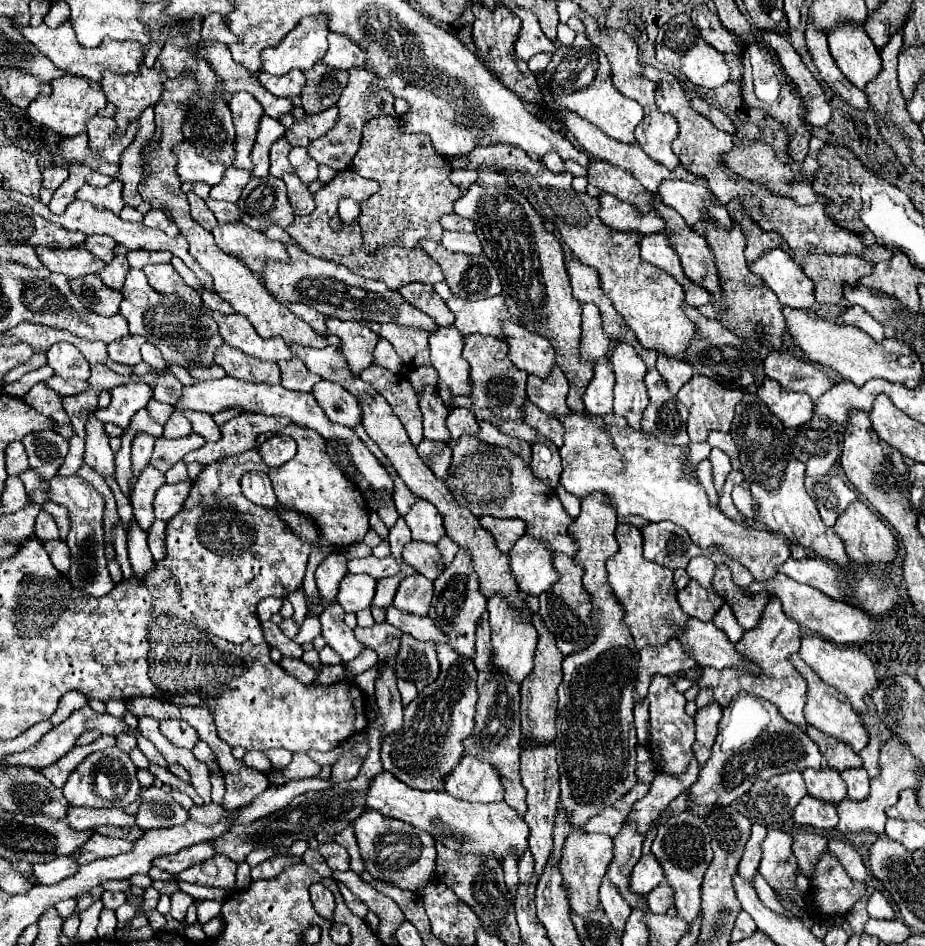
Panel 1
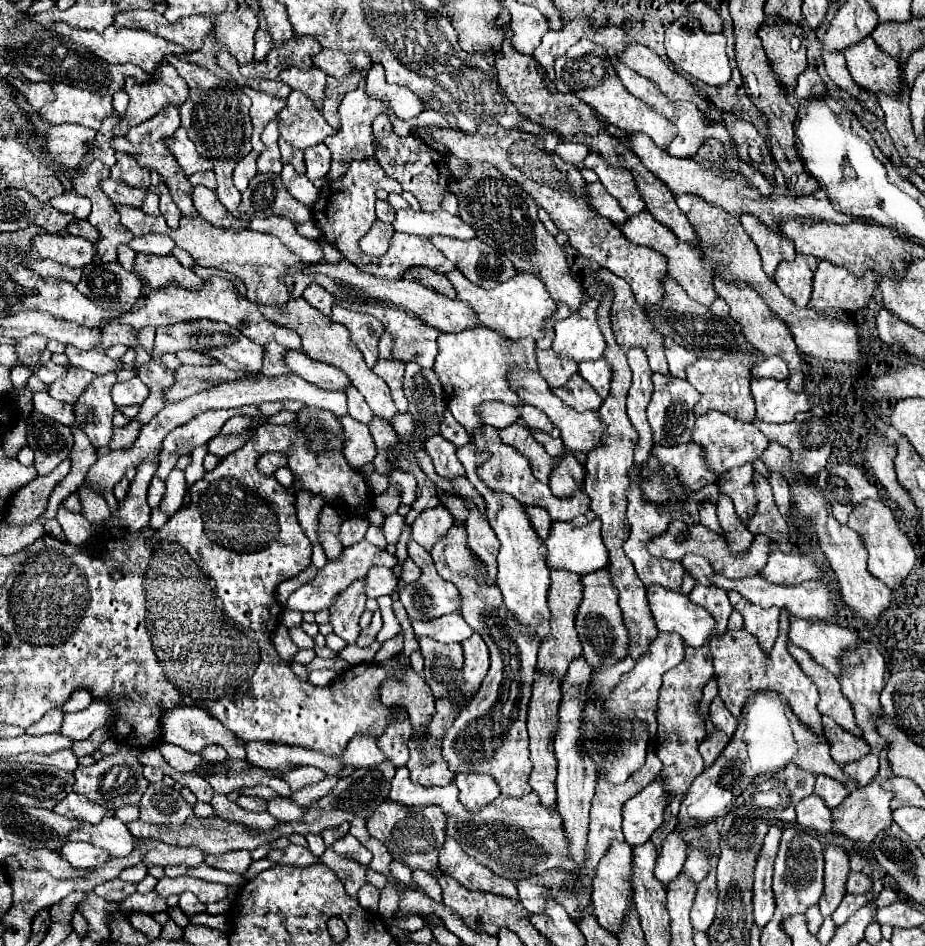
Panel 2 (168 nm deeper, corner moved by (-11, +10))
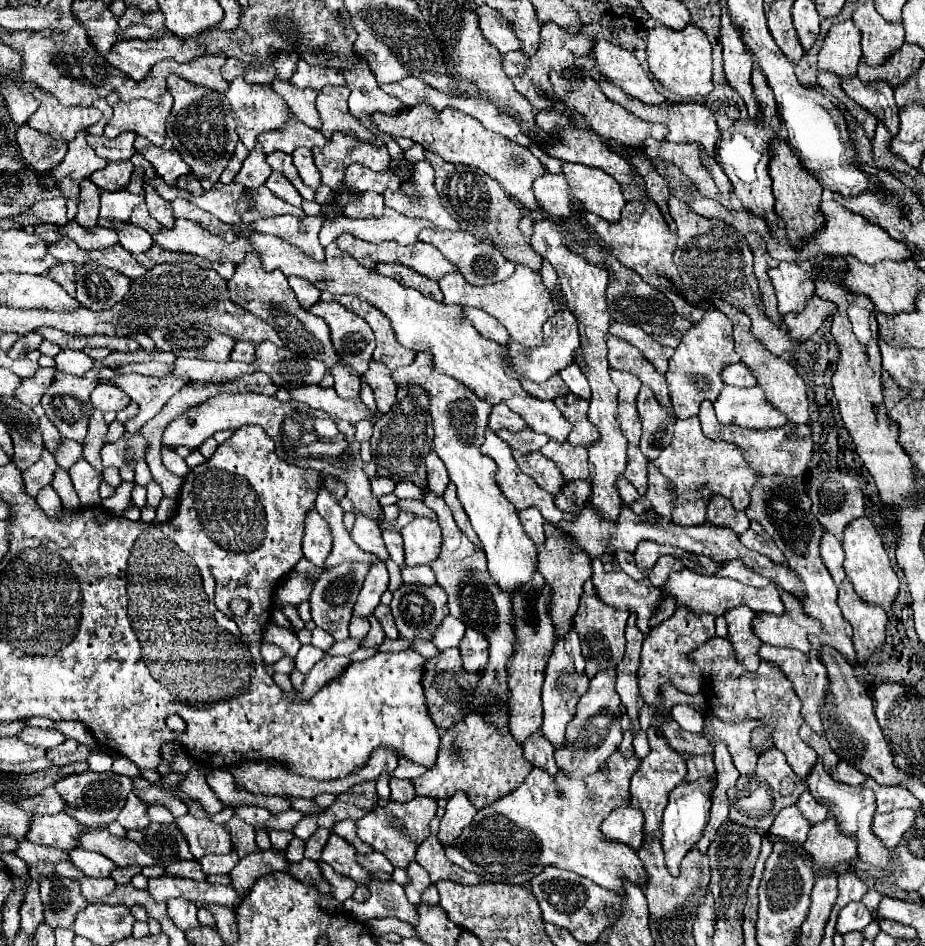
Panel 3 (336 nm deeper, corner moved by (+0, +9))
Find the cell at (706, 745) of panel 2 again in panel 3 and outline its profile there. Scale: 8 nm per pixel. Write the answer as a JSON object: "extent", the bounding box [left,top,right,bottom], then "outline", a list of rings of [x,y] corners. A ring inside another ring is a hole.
{"extent":[686,754,714,782],"outline":[[[694,754],[688,756],[688,776],[686,780],[692,782],[696,778],[714,774],[714,762],[712,762],[712,754]]]}

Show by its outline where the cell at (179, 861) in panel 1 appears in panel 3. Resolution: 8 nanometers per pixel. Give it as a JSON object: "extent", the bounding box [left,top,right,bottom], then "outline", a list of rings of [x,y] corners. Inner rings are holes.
{"extent":[80,828,160,868],"outline":[[[106,828],[90,830],[80,838],[80,846],[84,850],[94,850],[110,858],[116,866],[126,868],[126,866],[160,866],[160,860],[146,854],[140,850],[140,846],[128,838],[118,838],[112,836]]]}

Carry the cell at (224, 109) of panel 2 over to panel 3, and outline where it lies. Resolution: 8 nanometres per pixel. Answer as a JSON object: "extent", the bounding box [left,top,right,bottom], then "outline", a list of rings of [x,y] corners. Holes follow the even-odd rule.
{"extent":[166,74,238,190],"outline":[[[176,74],[168,76],[168,92],[174,96],[174,106],[166,120],[166,136],[182,154],[184,162],[200,180],[202,188],[212,190],[220,174],[224,172],[228,160],[232,158],[238,142],[236,116],[232,114],[232,106],[222,92],[196,86]]]}

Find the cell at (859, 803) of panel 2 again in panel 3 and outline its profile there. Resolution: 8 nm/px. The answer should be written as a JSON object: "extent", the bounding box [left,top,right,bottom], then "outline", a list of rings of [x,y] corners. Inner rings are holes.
{"extent":[802,816,856,870],"outline":[[[832,816],[812,826],[802,848],[822,870],[832,870],[838,862],[856,858],[856,838],[844,834]]]}

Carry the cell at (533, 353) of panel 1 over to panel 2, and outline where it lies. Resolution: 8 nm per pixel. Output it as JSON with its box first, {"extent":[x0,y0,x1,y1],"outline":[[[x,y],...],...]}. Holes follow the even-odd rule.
{"extent":[537,349,577,389],"outline":[[[537,349],[537,365],[539,365],[541,377],[549,383],[551,389],[563,387],[571,379],[571,375],[577,373],[577,363],[555,357],[553,349],[547,349],[547,351]]]}

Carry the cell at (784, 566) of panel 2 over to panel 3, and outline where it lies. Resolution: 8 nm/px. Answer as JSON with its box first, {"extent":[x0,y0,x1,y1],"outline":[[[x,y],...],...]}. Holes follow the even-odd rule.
{"extent":[718,560,770,588],"outline":[[[730,560],[724,564],[724,568],[718,572],[718,576],[724,576],[724,578],[732,578],[732,580],[738,580],[746,586],[756,586],[756,588],[764,588],[770,584],[768,578],[756,574],[752,568],[744,566],[744,562],[740,560]]]}

